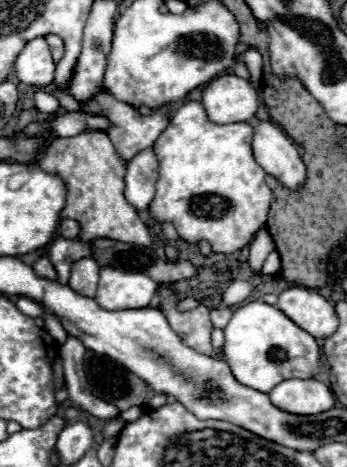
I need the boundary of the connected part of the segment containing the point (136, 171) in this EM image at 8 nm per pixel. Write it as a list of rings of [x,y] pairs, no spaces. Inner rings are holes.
[[[152,148],[138,152],[128,162],[124,180],[126,180],[124,196],[128,204],[134,206],[138,212],[146,210],[154,198],[154,186],[158,180],[158,160]]]

